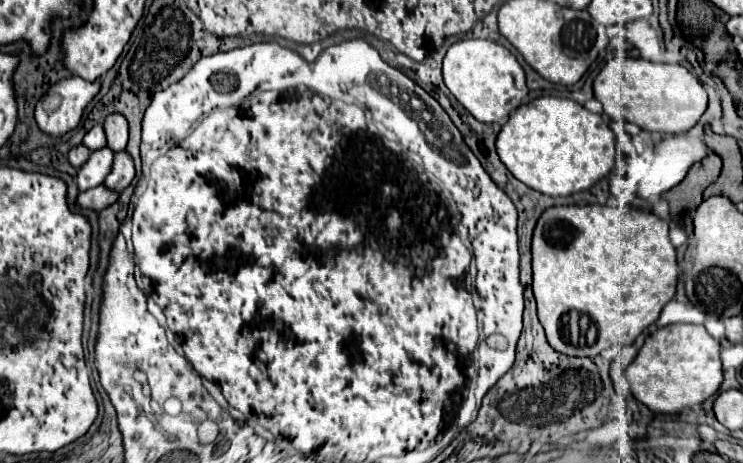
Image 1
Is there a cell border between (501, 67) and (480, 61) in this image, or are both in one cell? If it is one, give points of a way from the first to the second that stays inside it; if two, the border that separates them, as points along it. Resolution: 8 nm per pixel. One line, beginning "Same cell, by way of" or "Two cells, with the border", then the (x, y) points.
Same cell, by way of (498, 63)

